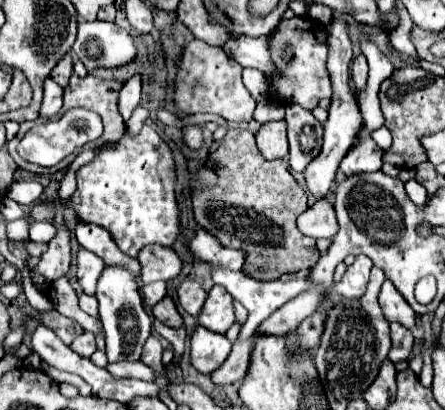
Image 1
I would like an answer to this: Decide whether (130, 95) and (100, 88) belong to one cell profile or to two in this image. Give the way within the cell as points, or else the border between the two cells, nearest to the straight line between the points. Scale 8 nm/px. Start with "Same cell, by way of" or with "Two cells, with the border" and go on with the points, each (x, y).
Two cells, with the border (123, 82), (122, 90), (119, 92), (119, 97), (117, 98), (117, 108), (119, 109), (120, 115), (124, 118), (125, 121)

